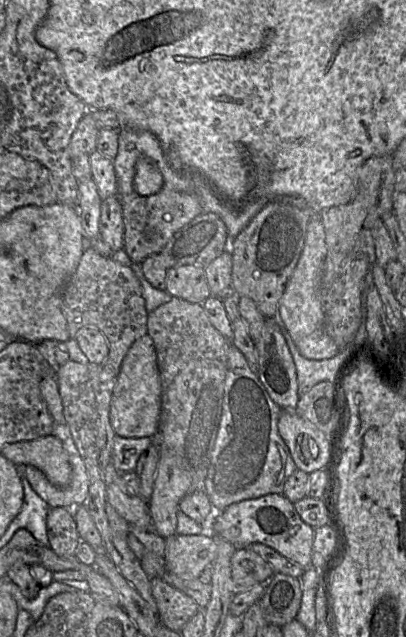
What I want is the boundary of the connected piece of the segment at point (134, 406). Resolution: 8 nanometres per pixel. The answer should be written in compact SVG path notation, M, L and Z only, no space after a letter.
M145 334L127 351L117 377L110 403L110 422L114 432L125 438L153 437L161 412L161 381L152 338Z

